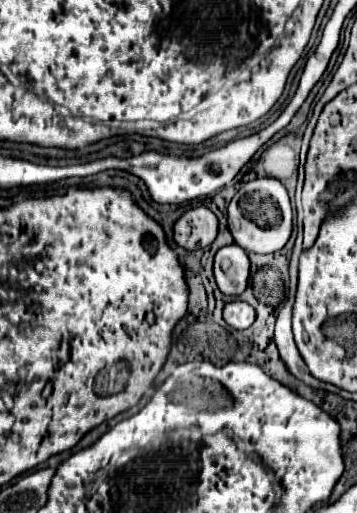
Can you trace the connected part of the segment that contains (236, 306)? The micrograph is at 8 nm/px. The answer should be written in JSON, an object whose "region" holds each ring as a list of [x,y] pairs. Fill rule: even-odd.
{"region":[[[230,301],[224,307],[224,321],[234,329],[248,329],[256,319],[256,311],[244,301]]]}

